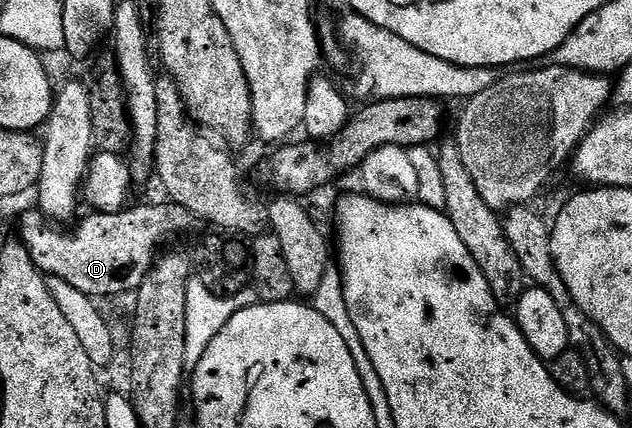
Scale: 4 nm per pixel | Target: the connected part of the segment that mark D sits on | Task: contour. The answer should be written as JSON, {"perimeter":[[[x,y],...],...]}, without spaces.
{"perimeter":[[[170,202],[163,204],[143,204],[140,208],[128,207],[121,212],[95,212],[87,216],[83,221],[80,219],[74,225],[75,232],[62,232],[58,223],[52,222],[38,210],[27,212],[19,220],[19,232],[25,247],[33,258],[33,262],[39,267],[44,276],[50,278],[56,276],[61,282],[69,282],[69,286],[77,286],[81,294],[92,298],[99,296],[123,296],[138,292],[141,282],[149,274],[157,257],[160,255],[162,246],[166,240],[174,236],[183,236],[193,225],[193,217],[181,206]]]}

